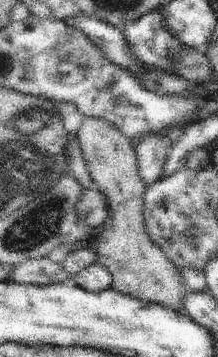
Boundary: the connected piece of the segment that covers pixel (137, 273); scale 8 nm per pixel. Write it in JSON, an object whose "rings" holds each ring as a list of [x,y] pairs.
{"rings":[[[86,117],[79,128],[80,143],[84,148],[88,170],[93,178],[94,185],[105,191],[110,200],[110,219],[94,239],[94,247],[100,254],[100,262],[107,265],[114,274],[114,288],[123,291],[126,295],[133,295],[141,300],[171,307],[189,316],[187,299],[192,291],[181,268],[170,260],[167,253],[151,238],[146,229],[146,204],[151,186],[143,178],[140,156],[136,141],[125,134],[114,122],[104,118]]]}

